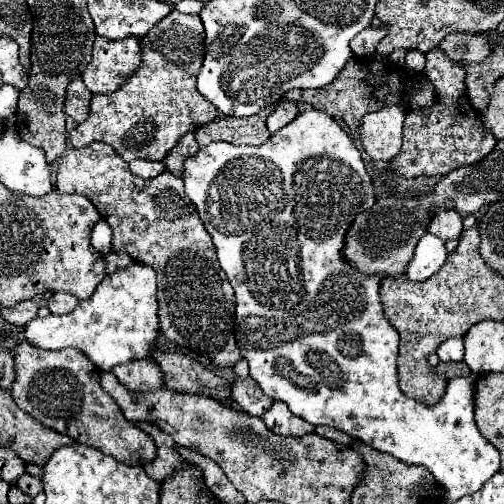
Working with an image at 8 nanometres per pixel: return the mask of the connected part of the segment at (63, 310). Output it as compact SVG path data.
M59 292L59 294L53 294L53 296L49 298L47 308L51 310L51 314L67 314L67 312L73 312L77 304L79 304L77 298L73 298L71 294Z

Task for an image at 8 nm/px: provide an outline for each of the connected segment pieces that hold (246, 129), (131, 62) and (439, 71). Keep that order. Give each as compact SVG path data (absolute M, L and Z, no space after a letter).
M273 106L261 108L255 116L249 116L249 118L219 116L195 132L197 144L211 144L219 140L231 142L231 144L263 144L271 136L265 126L265 120L271 112L273 112Z
M101 36L95 38L93 44L93 58L83 72L85 86L93 92L115 92L123 80L139 66L139 40L125 38L125 40L103 40Z
M439 48L429 50L425 58L425 76L433 82L437 100L433 106L419 112L407 112L405 116L401 152L389 162L391 172L403 178L415 178L421 174L445 176L455 168L477 164L495 148L495 138L481 128L481 118L469 104L465 92L465 70L459 64L451 64Z

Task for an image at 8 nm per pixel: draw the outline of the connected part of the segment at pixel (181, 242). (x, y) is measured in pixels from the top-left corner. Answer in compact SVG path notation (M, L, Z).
M93 142L85 148L71 148L63 156L63 160L59 162L59 168L57 168L57 190L65 192L65 194L67 192L85 194L97 206L101 218L113 228L113 242L115 242L117 252L113 252L111 256L105 256L109 274L131 266L133 260L141 262L145 266L151 266L157 272L159 330L171 342L183 346L187 350L191 350L191 346L201 348L201 352L209 354L209 358L215 362L217 368L235 366L235 362L241 358L241 352L239 352L239 348L235 344L235 336L233 336L235 294L233 294L233 288L231 288L225 272L219 266L211 236L203 228L203 224L195 212L195 206L187 200L187 194L183 192L181 178L171 176L171 172L167 172L167 170L161 176L151 178L151 180L133 176L129 170L129 164L109 144Z

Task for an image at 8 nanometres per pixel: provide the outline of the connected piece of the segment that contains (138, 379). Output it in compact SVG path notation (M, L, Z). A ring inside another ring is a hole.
M133 360L127 364L119 364L119 366L111 368L111 372L119 378L121 384L125 384L133 392L163 388L161 370L157 364L153 364L149 360Z

